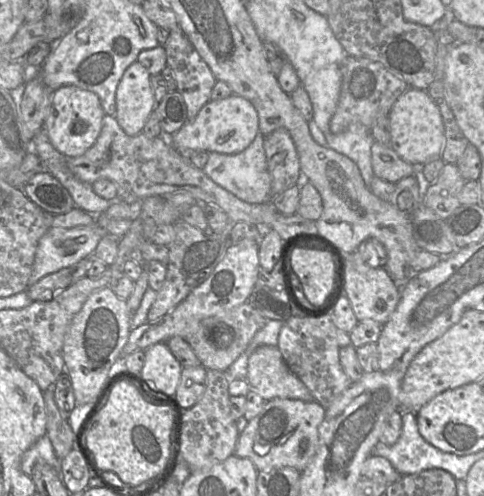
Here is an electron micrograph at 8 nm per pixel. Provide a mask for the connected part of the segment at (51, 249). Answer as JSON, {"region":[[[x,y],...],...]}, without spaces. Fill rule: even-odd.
{"region":[[[98,224],[73,229],[51,227],[38,242],[29,285],[91,258],[106,233]]]}

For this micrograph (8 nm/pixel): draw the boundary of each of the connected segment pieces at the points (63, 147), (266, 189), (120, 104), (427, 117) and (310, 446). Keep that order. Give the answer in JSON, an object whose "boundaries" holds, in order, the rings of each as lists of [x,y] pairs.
{"boundaries":[[[[74,85],[58,88],[53,92],[50,112],[42,130],[48,135],[51,144],[67,158],[83,155],[96,142],[105,116],[98,95]]],[[[259,132],[253,142],[238,154],[208,152],[208,161],[202,170],[216,184],[244,202],[251,204],[271,202],[272,180],[264,150],[264,136]]],[[[135,61],[125,70],[118,84],[115,118],[127,135],[135,136],[143,132],[155,105],[151,74]]],[[[408,88],[393,104],[389,114],[390,147],[406,162],[421,167],[441,157],[445,144],[444,125],[437,104],[426,90]]],[[[274,398],[266,401],[261,412],[240,433],[234,455],[250,459],[258,472],[293,467],[304,470],[318,447],[318,427],[326,410],[317,401]]]]}

